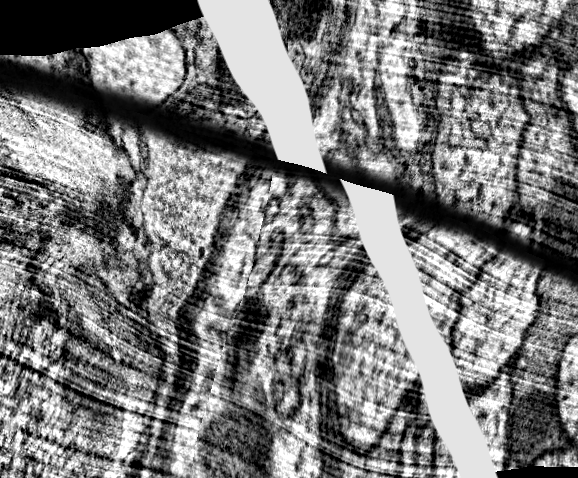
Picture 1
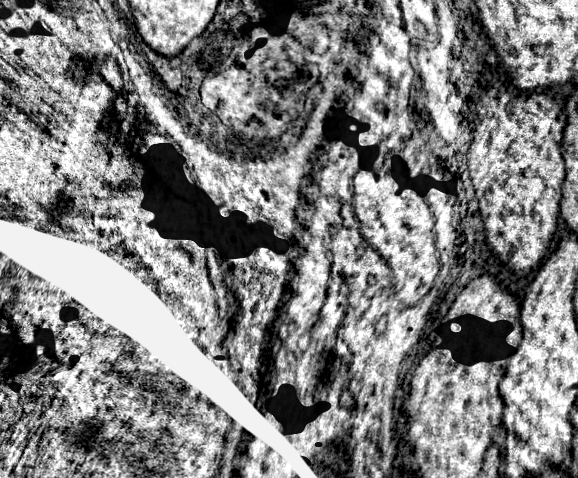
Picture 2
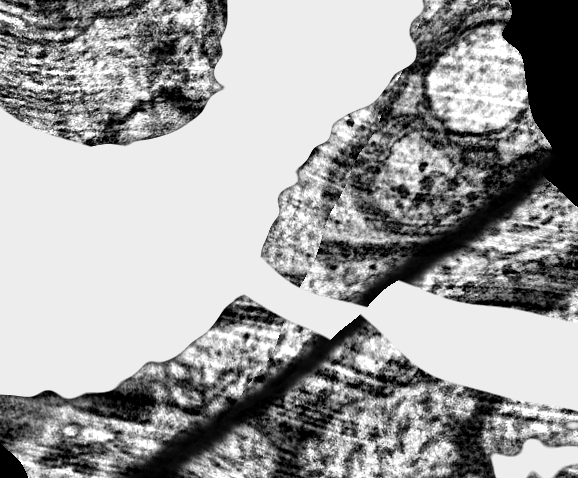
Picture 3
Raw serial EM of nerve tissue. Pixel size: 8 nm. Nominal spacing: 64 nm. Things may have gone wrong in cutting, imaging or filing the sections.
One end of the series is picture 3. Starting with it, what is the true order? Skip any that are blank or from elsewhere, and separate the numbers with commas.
3, 1, 2

